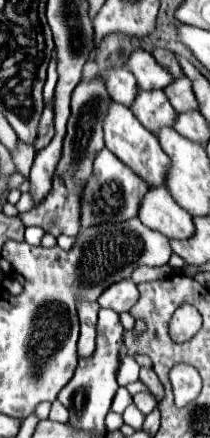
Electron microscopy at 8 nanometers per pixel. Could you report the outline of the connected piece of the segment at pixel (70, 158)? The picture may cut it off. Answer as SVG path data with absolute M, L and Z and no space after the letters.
M102 76L82 80L76 86L76 90L72 94L72 114L70 114L70 120L68 120L64 150L62 150L62 158L56 166L52 190L44 198L42 204L38 204L36 208L32 208L26 214L20 214L22 222L26 222L26 226L28 224L40 226L44 232L52 234L54 238L58 238L60 234L68 234L68 236L78 234L78 230L80 230L80 194L82 194L84 182L92 176L92 162L94 162L96 154L104 148L102 122L108 114L110 104L112 104L112 98L106 90Z

